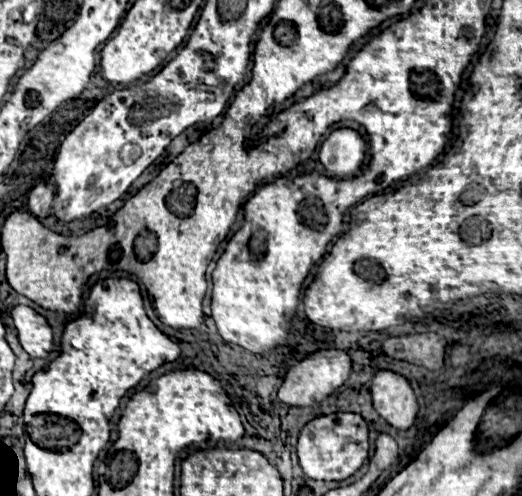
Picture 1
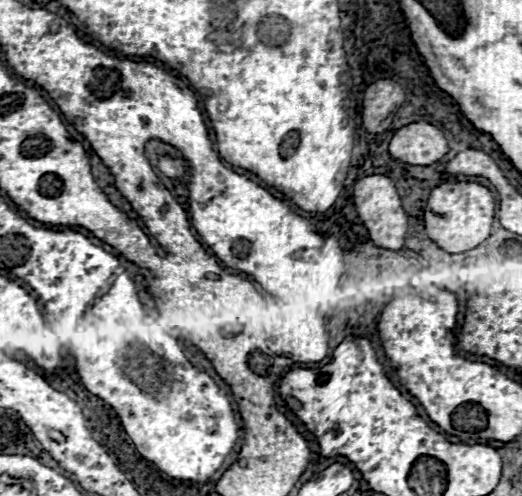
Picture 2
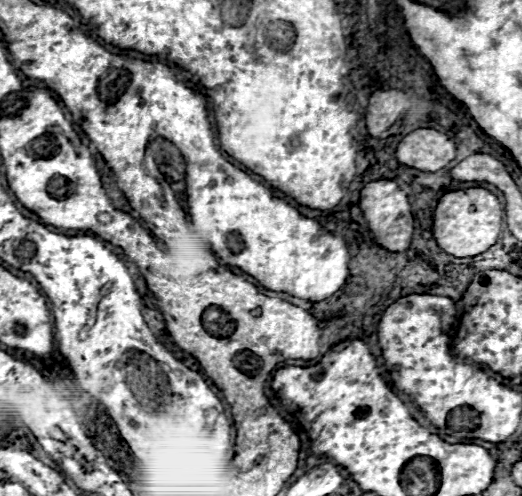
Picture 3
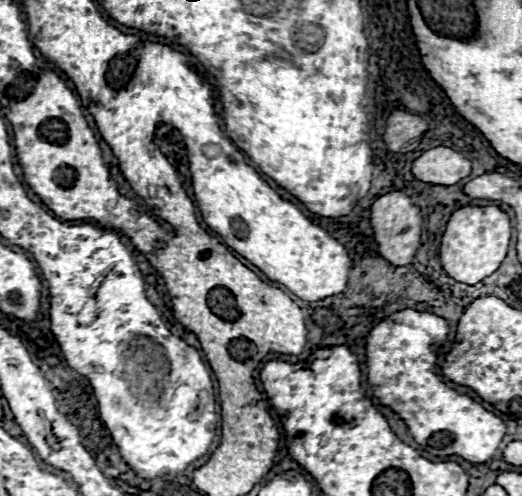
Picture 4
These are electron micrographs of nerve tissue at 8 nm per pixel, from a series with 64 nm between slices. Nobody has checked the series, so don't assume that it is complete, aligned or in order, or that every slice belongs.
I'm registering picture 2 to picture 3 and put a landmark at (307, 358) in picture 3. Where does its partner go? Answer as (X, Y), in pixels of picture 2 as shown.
(313, 357)

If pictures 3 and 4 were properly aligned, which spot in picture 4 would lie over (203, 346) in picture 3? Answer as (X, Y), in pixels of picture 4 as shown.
(204, 329)

